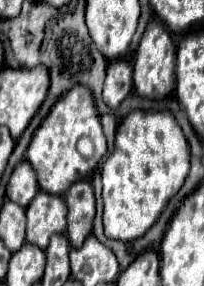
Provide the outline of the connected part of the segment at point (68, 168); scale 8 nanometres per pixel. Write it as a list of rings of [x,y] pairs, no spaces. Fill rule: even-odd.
[[[76,85],[74,89],[70,89],[70,93],[66,93],[62,97],[62,101],[58,101],[54,105],[54,109],[50,109],[46,119],[34,131],[34,137],[26,151],[26,159],[30,161],[30,165],[34,165],[38,185],[42,191],[54,193],[54,195],[64,195],[66,189],[70,189],[70,185],[74,181],[92,177],[92,173],[104,153],[106,153],[106,137],[102,133],[100,115],[96,113],[96,107],[94,107],[94,97],[92,97],[90,89],[86,89],[84,85]],[[82,137],[88,137],[94,143],[94,155],[88,159],[82,157],[76,149],[78,139],[82,139]]]

